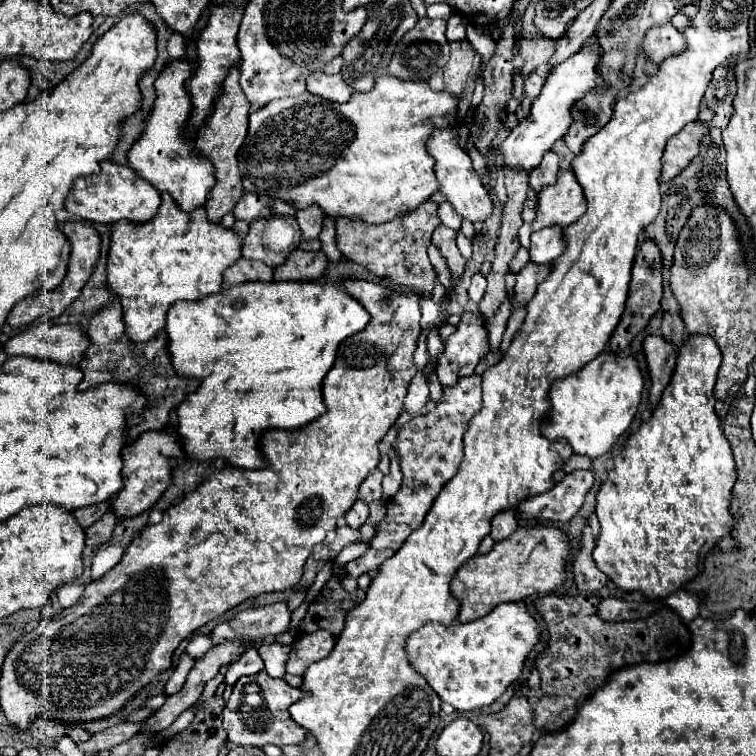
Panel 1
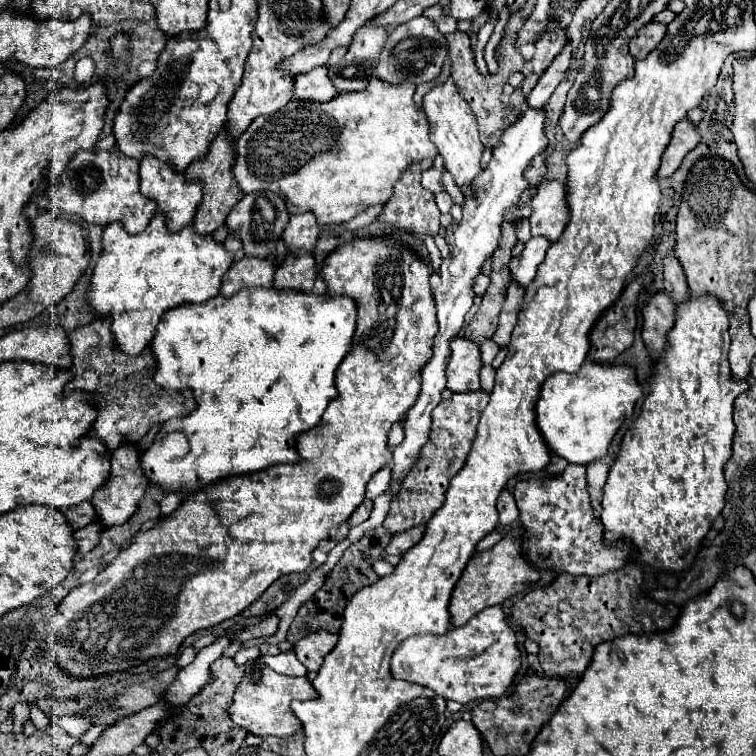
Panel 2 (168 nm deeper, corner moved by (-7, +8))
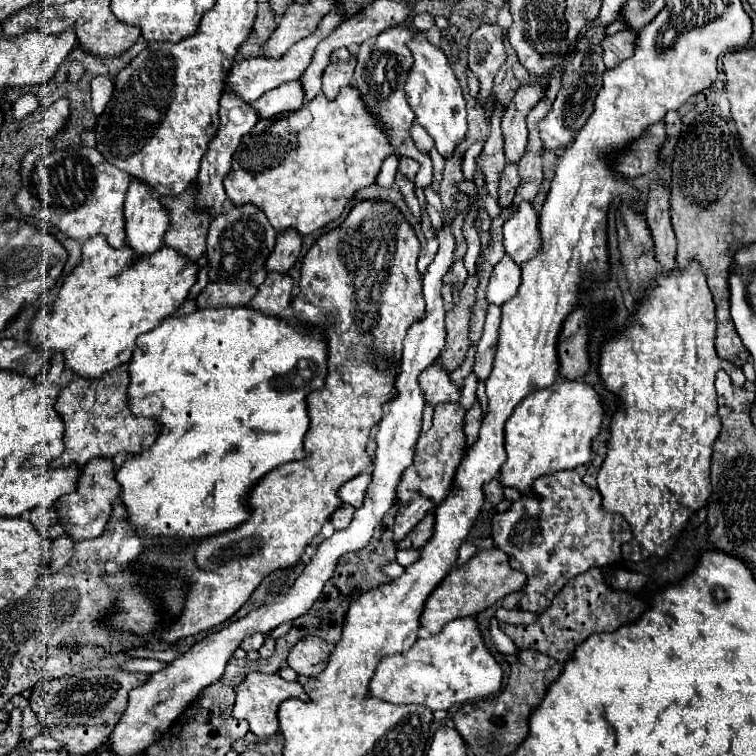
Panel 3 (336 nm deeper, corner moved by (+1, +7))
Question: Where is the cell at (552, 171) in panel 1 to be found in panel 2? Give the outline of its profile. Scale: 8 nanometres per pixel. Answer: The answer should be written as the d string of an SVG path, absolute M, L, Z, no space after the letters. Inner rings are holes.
M544 153L536 155L534 161L532 161L532 165L528 165L528 169L524 171L524 179L530 183L532 189L536 189L538 183L546 179L546 173L548 173L548 171L546 171L546 165L544 165L544 157L546 157Z

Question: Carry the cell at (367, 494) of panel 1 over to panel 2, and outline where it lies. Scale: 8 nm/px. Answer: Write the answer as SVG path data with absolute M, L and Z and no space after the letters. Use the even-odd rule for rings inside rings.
M390 467L380 469L366 485L366 499L376 499L380 493L384 493L388 489L390 483Z

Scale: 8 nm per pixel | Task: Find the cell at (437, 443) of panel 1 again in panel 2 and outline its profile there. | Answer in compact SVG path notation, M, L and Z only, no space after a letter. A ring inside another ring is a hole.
M482 391L458 393L458 395L452 395L448 401L442 401L432 411L430 439L424 445L424 449L420 451L420 457L418 457L416 465L406 475L398 497L390 503L390 511L388 511L386 521L384 521L384 527L390 533L396 535L396 533L402 533L410 527L424 525L434 515L434 511L444 505L450 479L466 463L468 451L470 451L472 441L476 437L476 425L480 421L480 413L488 405L488 399L490 397Z

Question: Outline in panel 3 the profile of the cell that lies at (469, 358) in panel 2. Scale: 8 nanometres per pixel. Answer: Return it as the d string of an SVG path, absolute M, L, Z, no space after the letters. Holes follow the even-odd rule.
M440 360L430 364L422 374L420 374L420 386L424 390L426 402L432 406L440 402L456 402L460 400L460 386L456 386L450 380L450 372L442 366Z

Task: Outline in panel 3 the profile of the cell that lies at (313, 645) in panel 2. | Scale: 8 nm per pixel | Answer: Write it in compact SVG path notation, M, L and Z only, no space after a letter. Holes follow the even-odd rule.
M306 636L290 650L286 662L292 670L296 670L296 674L316 676L324 670L330 652L332 648L326 640L318 636Z

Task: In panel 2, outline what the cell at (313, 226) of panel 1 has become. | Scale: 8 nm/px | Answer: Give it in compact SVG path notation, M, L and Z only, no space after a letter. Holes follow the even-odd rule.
M300 213L290 217L290 223L282 233L282 241L290 253L296 249L312 251L316 245L318 233L320 229L316 225L316 217L312 213Z

